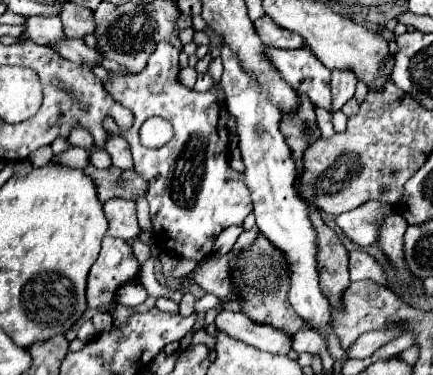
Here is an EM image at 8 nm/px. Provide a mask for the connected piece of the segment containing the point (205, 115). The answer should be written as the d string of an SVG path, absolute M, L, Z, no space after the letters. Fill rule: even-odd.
M162 41L156 45L154 53L148 59L148 65L136 73L136 75L126 75L120 77L116 73L112 75L112 81L106 85L106 91L124 107L128 107L134 113L134 125L122 133L122 137L130 143L134 151L134 171L142 175L142 179L148 183L148 193L146 199L150 203L150 219L152 219L152 233L158 245L168 251L176 253L180 259L194 259L202 261L212 253L212 245L216 237L230 225L238 225L244 221L244 217L252 211L252 199L248 195L248 189L244 187L244 175L230 169L228 165L228 131L226 131L226 121L228 121L228 111L218 99L218 89L214 85L212 91L208 93L196 93L194 89L184 87L178 81L178 55L176 47L170 45L168 41ZM148 117L162 117L172 123L174 137L158 149L148 149L140 145L138 141L138 129Z

